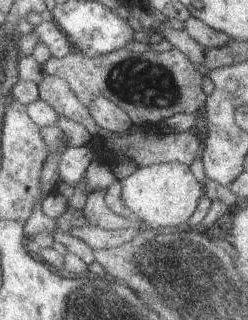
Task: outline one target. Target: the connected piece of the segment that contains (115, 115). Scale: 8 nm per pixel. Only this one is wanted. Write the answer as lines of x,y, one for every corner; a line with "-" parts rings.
96,96
87,109
95,123
109,133
126,133
134,127
122,108
102,96

